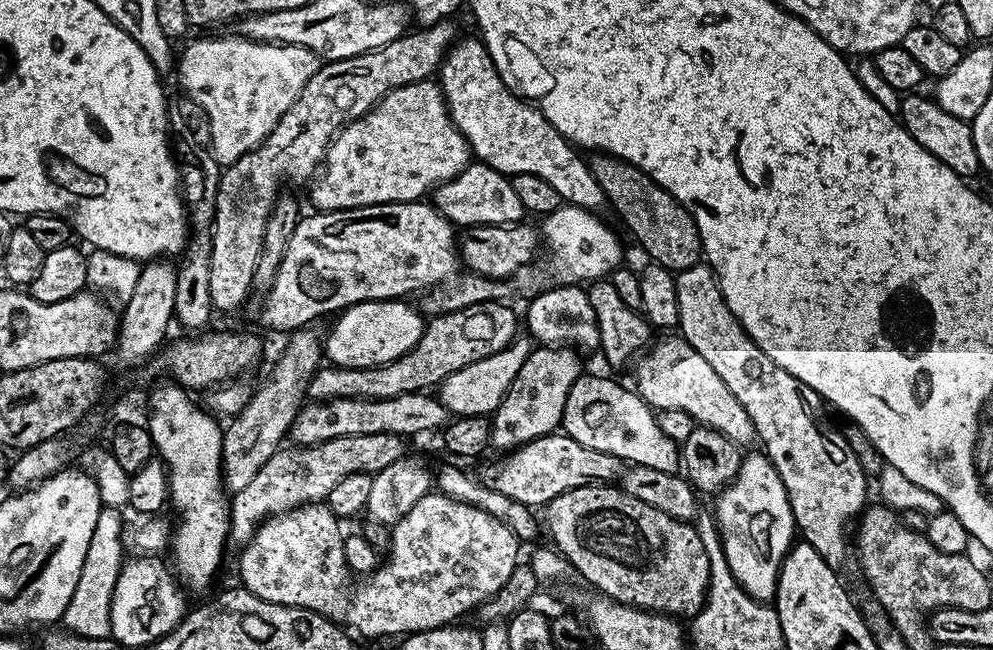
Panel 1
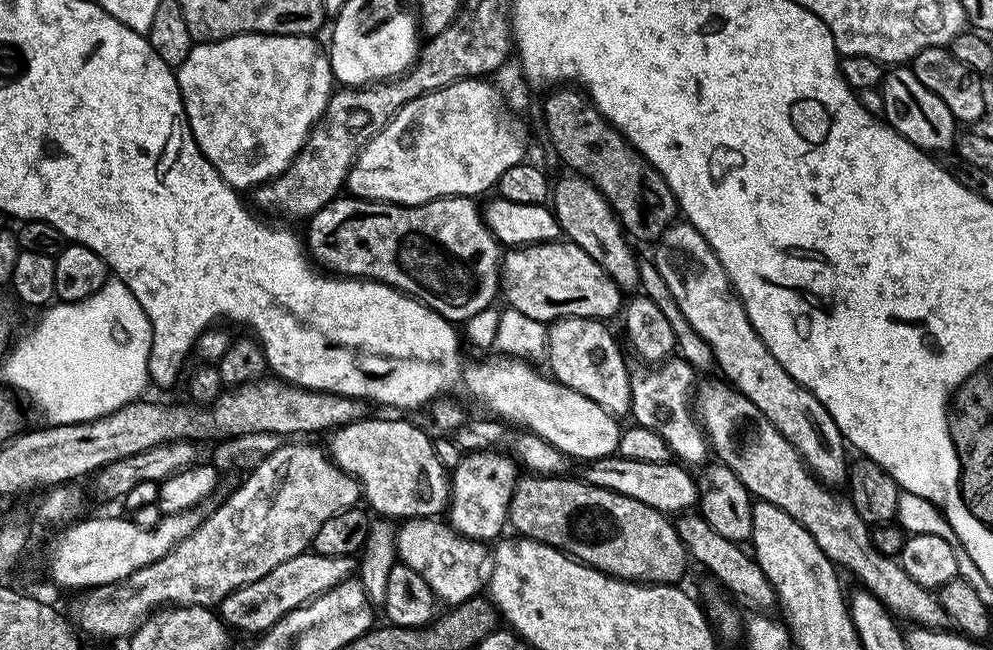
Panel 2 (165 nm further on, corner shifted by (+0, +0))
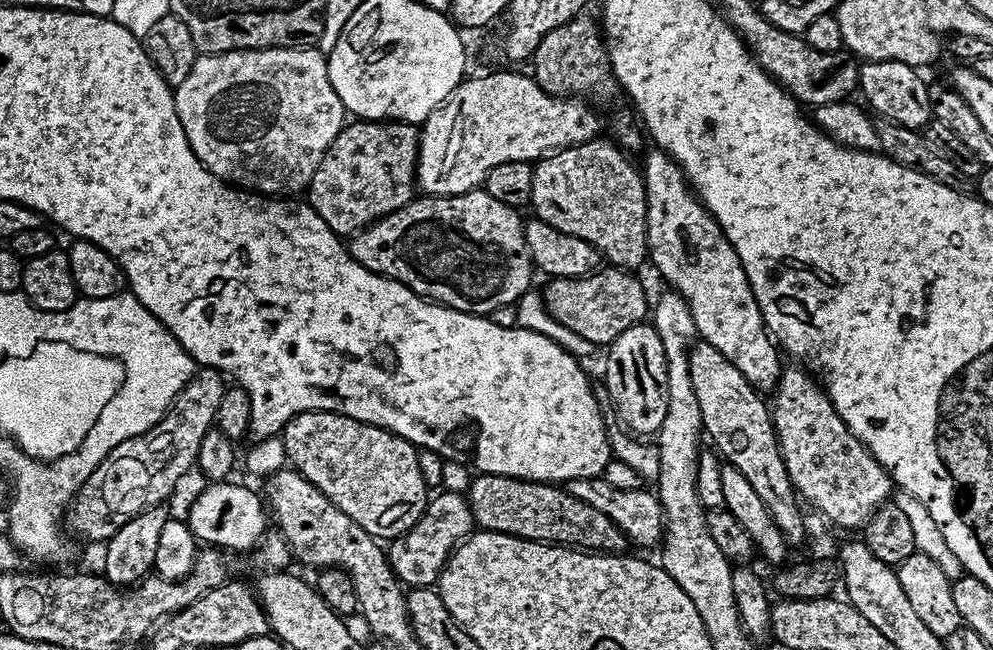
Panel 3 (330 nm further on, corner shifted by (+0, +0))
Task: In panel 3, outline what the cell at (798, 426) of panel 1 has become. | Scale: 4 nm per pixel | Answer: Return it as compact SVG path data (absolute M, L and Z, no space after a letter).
M652 146L643 156L650 264L664 275L667 287L688 303L697 337L714 346L722 358L738 366L746 382L750 382L757 392L771 393L780 380L781 353L764 327L754 290L734 246L692 191L680 164L669 152Z

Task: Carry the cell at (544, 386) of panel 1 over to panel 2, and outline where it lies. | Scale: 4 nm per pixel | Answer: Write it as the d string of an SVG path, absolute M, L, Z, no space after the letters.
M500 450L470 452L461 455L456 468L450 472L450 491L446 509L447 523L454 531L471 540L496 542L501 539L504 524L509 523L508 507L516 489L518 465Z

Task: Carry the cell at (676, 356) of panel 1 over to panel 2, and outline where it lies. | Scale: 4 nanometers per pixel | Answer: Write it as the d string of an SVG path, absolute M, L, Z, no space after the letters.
M723 379L708 380L694 392L694 415L704 430L711 451L746 486L756 500L765 500L790 514L818 542L818 546L841 569L849 568L863 587L873 593L901 621L913 620L913 625L933 630L949 627L948 611L935 591L918 586L900 565L899 559L879 552L872 545L870 525L856 513L850 499L825 486L812 475L794 446L766 419L741 392Z

